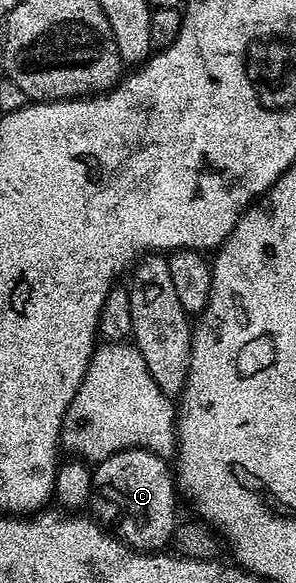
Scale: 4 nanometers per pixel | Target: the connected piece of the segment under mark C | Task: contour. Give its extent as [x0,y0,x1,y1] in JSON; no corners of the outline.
[89,448,180,552]

